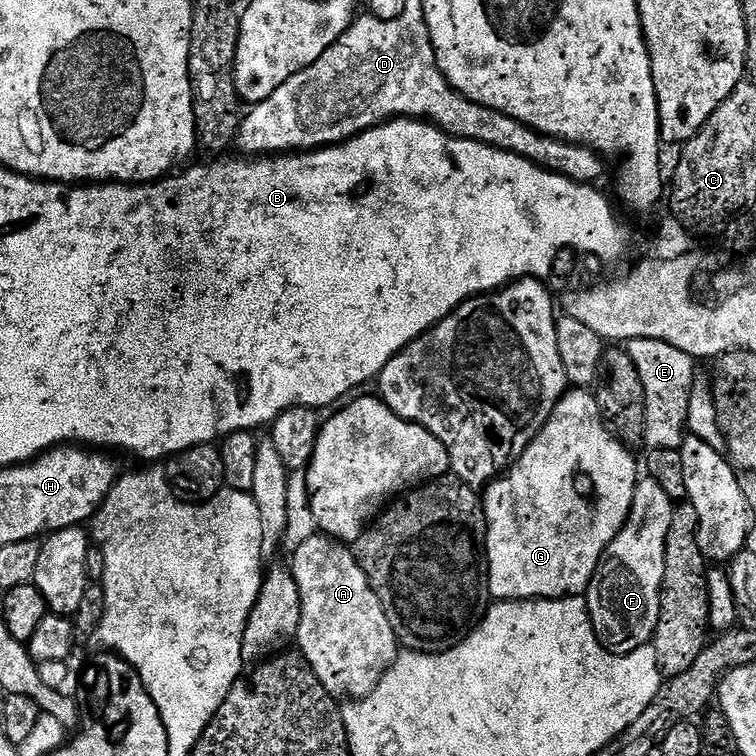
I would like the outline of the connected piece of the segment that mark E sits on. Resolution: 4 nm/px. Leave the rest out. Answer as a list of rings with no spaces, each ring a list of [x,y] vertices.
[[[648,339],[626,340],[617,343],[605,353],[605,363],[614,370],[615,376],[627,387],[642,388],[642,398],[646,410],[644,436],[652,446],[670,448],[673,440],[680,439],[686,424],[684,415],[688,412],[688,394],[696,371],[694,358],[660,341]]]

